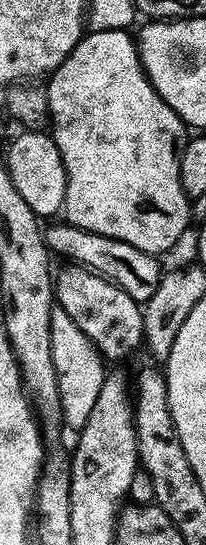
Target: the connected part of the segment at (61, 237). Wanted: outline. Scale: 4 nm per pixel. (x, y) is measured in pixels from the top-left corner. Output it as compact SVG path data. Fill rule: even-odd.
M66 221L45 228L45 243L53 254L60 254L79 266L84 266L102 275L105 279L118 284L124 292L128 293L132 300L141 305L154 295L160 287L162 266L155 256L150 256L142 250L127 245L126 242L116 238L102 237L101 234L90 233L82 230Z

